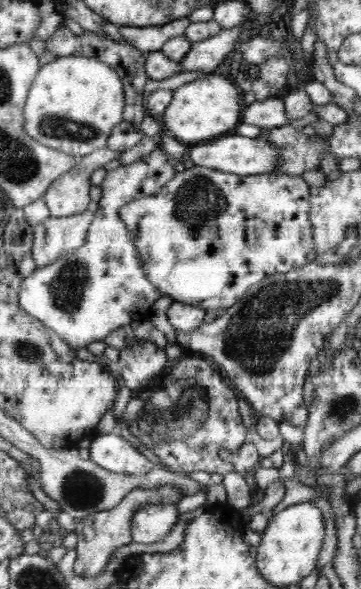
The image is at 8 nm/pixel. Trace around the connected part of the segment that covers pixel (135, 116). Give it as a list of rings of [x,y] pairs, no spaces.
[[[59,26],[53,35],[44,41],[44,46],[49,53],[58,56],[68,56],[79,54],[85,57],[94,57],[103,63],[112,67],[118,74],[124,89],[124,108],[123,117],[127,122],[133,123],[140,129],[140,123],[145,118],[143,110],[143,87],[147,81],[148,74],[145,71],[144,61],[146,56],[144,52],[133,47],[131,44],[121,43],[112,40],[105,32],[89,32],[84,30],[83,35],[75,35],[67,26]]]

